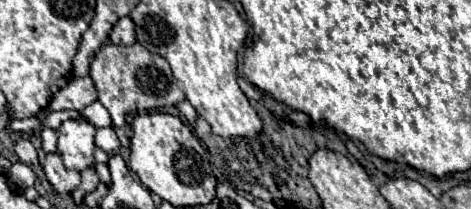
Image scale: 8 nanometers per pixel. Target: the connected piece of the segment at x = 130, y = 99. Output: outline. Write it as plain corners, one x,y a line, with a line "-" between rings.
104,43
90,65
90,77
98,91
98,101
108,109
112,117
112,127
122,127
128,113
174,107
186,99
184,93
178,89
168,61
152,55
140,43
134,43
130,47

